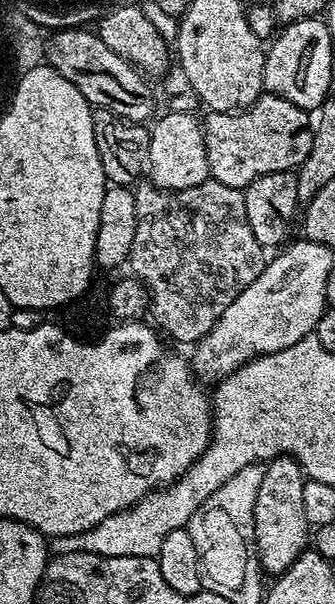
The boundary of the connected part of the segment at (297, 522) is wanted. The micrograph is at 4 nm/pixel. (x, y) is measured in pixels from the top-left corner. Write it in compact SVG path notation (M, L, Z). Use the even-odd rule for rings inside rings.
M275 458L266 465L263 481L254 489L253 548L254 551L255 548L259 551L260 561L258 560L258 563L268 573L282 574L286 572L293 561L302 556L308 547L309 525L303 509L304 479L305 473L300 468L298 460Z

